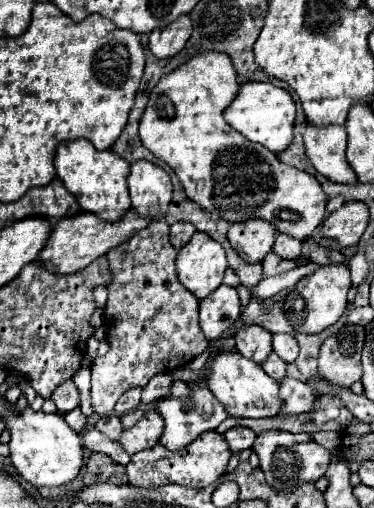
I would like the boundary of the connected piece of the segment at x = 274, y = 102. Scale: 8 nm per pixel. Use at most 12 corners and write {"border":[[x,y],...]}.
{"border":[[242,84],[224,112],[244,138],[284,152],[294,140],[292,96]]}

